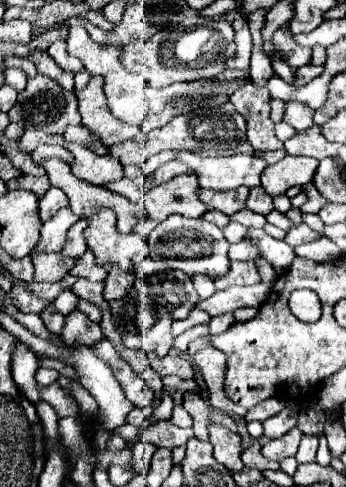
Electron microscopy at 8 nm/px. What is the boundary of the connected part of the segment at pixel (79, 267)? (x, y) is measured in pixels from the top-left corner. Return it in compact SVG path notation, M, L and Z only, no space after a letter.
M90 249L76 261L76 265L74 265L74 269L72 269L70 273L76 275L76 277L84 277L84 279L88 279L88 281L104 281L106 275L108 275L104 267L96 265L94 255L92 255Z

